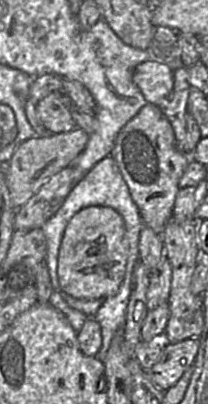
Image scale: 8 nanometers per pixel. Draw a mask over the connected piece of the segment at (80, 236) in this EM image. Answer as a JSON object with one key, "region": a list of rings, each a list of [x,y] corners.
{"region":[[[89,206],[70,220],[58,254],[58,280],[60,290],[76,299],[106,298],[116,294],[126,271],[125,225],[121,215],[108,206]]]}

